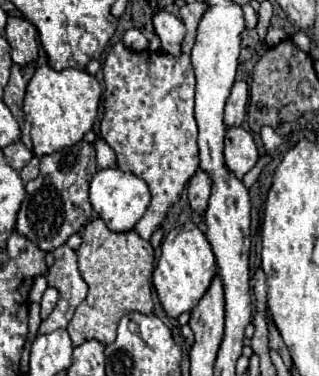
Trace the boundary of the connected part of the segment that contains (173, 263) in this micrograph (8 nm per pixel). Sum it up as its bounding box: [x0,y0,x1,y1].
[150,223,216,317]

